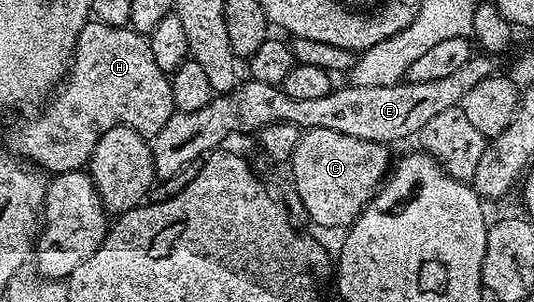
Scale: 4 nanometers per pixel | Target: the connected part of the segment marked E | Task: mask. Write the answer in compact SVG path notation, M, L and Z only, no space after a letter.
M474 54L460 70L453 74L447 74L433 82L399 82L392 86L356 86L347 83L346 88L331 87L328 94L323 94L321 98L288 98L288 94L282 92L281 87L268 82L260 82L253 78L243 79L231 92L215 95L208 106L200 106L200 110L191 112L175 111L160 126L158 133L150 140L150 153L154 163L154 175L158 180L172 178L179 170L184 170L188 162L202 160L207 154L215 151L218 144L225 136L230 136L233 132L250 132L257 134L264 126L272 126L276 122L292 122L292 126L301 128L319 128L320 130L336 130L336 134L348 134L348 138L364 138L368 142L376 142L387 146L394 146L397 140L406 140L417 137L436 114L443 113L444 110L461 105L464 94L476 86L476 82L484 82L484 78L495 75L496 68L489 55Z

